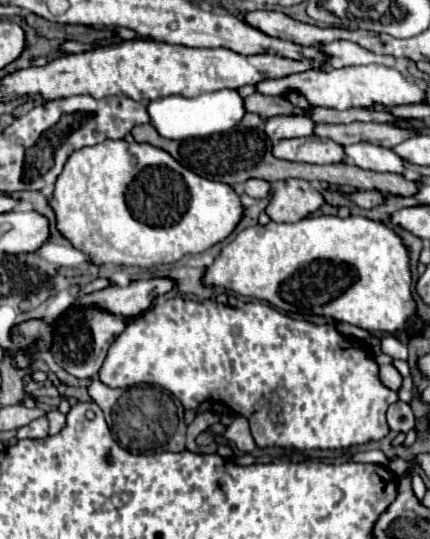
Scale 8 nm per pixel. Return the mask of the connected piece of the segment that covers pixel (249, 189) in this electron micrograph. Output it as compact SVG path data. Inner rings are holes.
M248 179L244 183L244 193L248 197L254 197L254 199L260 199L260 197L266 197L270 191L270 183L268 181L262 181L262 179Z

